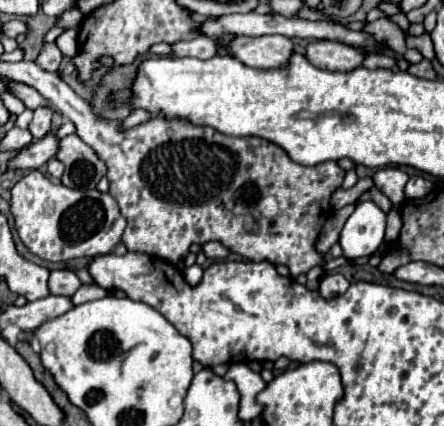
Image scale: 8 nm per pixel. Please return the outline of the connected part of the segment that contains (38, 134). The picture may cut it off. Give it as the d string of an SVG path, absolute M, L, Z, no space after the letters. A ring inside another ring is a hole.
M41 106L33 112L33 120L29 122L27 130L33 134L33 138L43 138L49 128L51 128L51 116L53 116L53 108L51 106Z

